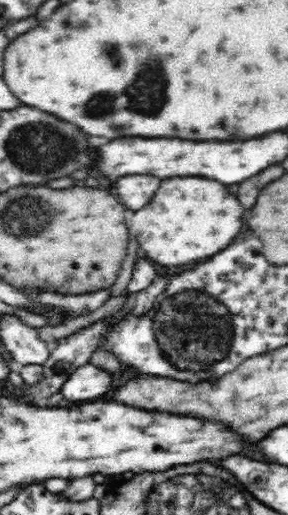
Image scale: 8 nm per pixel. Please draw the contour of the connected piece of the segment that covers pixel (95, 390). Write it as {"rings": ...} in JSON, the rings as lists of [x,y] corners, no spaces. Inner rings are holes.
{"rings":[[[90,362],[73,371],[62,384],[62,398],[70,402],[88,402],[100,398],[111,388],[112,372],[102,370]]]}

